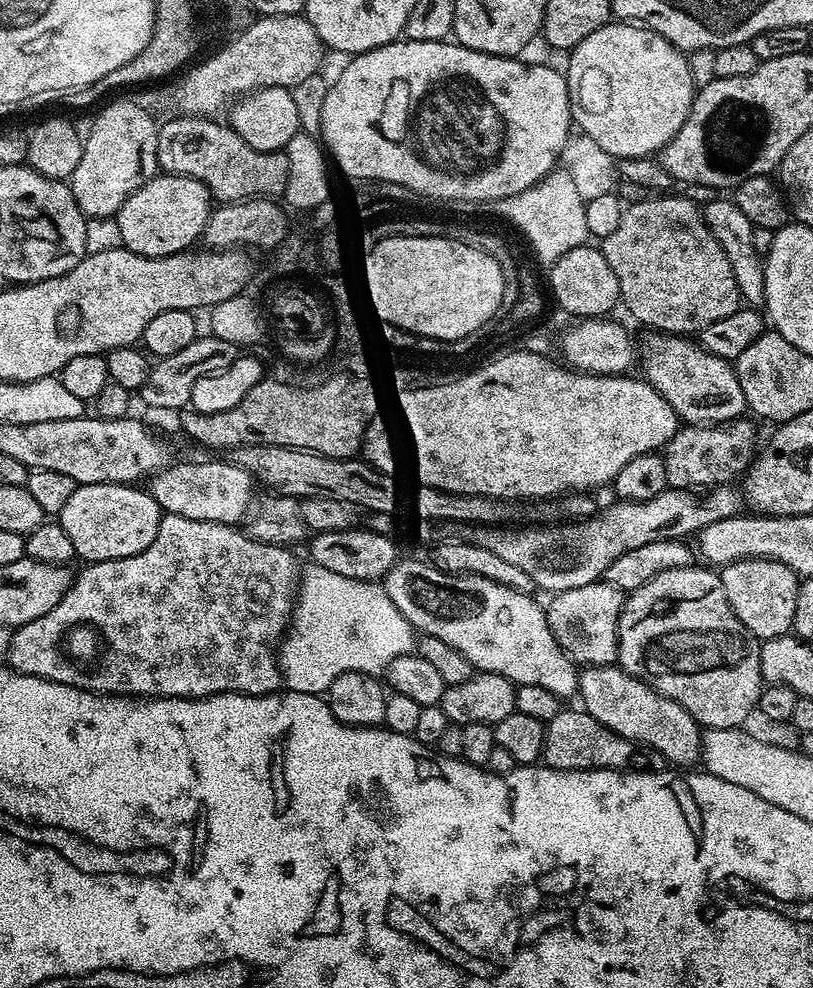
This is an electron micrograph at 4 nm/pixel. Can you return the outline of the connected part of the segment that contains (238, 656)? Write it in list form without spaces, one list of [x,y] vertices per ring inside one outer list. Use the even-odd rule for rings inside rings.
[[[169,512],[161,515],[160,529],[154,538],[154,542],[150,542],[150,546],[146,546],[146,550],[142,550],[142,554],[134,554],[130,558],[118,558],[117,560],[98,560],[95,562],[88,562],[83,565],[84,569],[81,572],[75,573],[72,585],[66,590],[66,594],[62,598],[62,602],[58,602],[58,606],[54,606],[54,610],[50,610],[50,614],[42,614],[42,618],[34,618],[34,622],[26,622],[21,628],[15,629],[12,632],[12,641],[8,647],[8,654],[6,657],[7,667],[12,668],[16,672],[21,672],[27,676],[41,676],[47,680],[54,682],[62,682],[66,686],[74,686],[75,688],[84,688],[87,692],[98,692],[101,694],[111,694],[114,696],[135,696],[137,698],[155,698],[158,696],[177,696],[178,698],[186,698],[187,700],[201,700],[204,696],[213,696],[214,694],[222,694],[223,692],[241,692],[247,696],[265,696],[271,692],[279,692],[282,688],[282,673],[278,663],[278,645],[281,643],[282,637],[289,631],[290,621],[294,616],[294,601],[298,596],[298,572],[296,576],[296,564],[292,561],[292,556],[287,547],[279,544],[265,544],[263,540],[256,539],[255,536],[249,534],[247,531],[239,532],[239,527],[230,524],[219,524],[218,522],[202,522],[194,518],[182,518],[178,514]],[[80,625],[91,625],[99,635],[102,637],[103,643],[106,646],[99,647],[93,655],[86,658],[76,658],[68,655],[67,649],[62,646],[65,643],[65,637],[72,628]]]

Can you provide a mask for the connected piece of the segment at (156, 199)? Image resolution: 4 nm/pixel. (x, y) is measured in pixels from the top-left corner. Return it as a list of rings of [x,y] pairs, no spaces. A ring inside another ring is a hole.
[[[157,174],[147,180],[128,201],[116,211],[114,221],[121,231],[123,247],[129,248],[139,256],[172,256],[176,252],[191,249],[195,240],[199,241],[208,224],[208,217],[214,207],[214,197],[202,182],[189,176],[175,174]]]

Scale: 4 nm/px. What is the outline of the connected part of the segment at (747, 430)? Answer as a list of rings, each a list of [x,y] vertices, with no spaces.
[[[737,418],[723,424],[688,424],[677,427],[662,449],[668,487],[692,490],[695,484],[715,486],[735,481],[735,472],[739,473],[747,467],[748,460],[742,455],[751,448],[756,436],[756,428],[751,422],[748,418]]]

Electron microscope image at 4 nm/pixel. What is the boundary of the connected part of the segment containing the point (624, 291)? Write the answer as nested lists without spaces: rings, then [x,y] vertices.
[[[660,194],[656,200],[640,200],[637,204],[632,204],[623,209],[620,214],[618,228],[609,236],[603,237],[602,251],[606,262],[610,262],[610,270],[614,270],[614,278],[618,278],[618,286],[620,287],[620,300],[622,304],[628,307],[628,312],[640,324],[645,324],[648,330],[655,330],[673,336],[687,337],[689,334],[698,334],[706,326],[710,326],[710,322],[718,322],[718,318],[726,318],[730,314],[734,314],[736,309],[741,307],[742,297],[740,291],[736,288],[734,282],[734,274],[730,262],[726,258],[724,248],[712,237],[712,231],[704,224],[704,218],[699,207],[695,208],[688,200],[683,200],[680,196],[668,196],[672,194]]]

